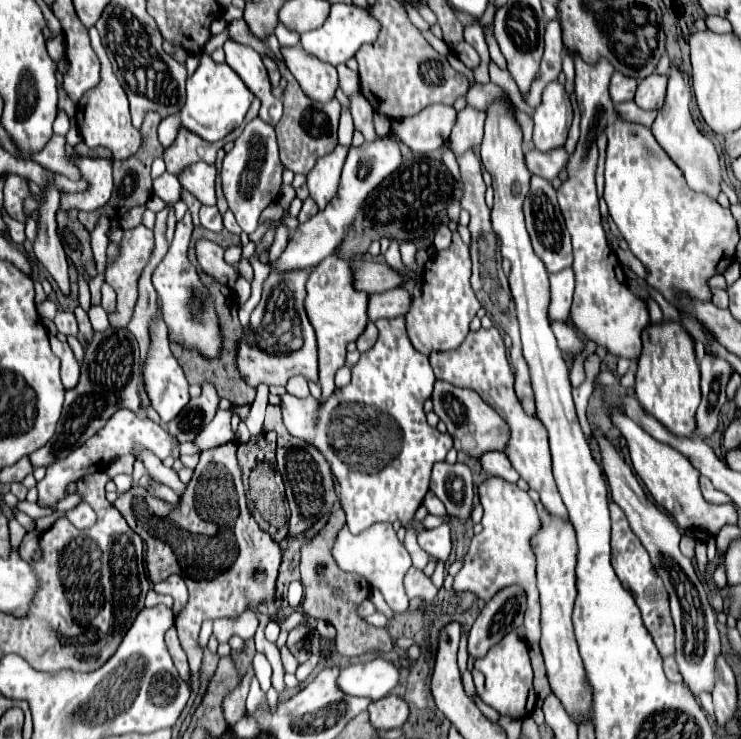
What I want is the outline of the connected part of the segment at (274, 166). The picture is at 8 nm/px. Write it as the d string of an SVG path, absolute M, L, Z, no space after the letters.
M252 119L242 135L234 141L234 149L226 153L222 165L222 191L228 203L228 209L236 215L238 225L244 233L254 233L258 227L260 213L278 197L282 185L282 163L278 157L278 143L274 127L264 123L262 119Z

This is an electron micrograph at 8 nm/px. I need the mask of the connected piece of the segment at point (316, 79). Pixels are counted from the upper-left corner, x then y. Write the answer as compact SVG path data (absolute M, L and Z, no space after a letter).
M284 47L282 55L286 59L286 67L300 83L302 91L318 101L328 103L336 97L338 89L338 73L336 67L318 61L316 57L308 55L302 47Z

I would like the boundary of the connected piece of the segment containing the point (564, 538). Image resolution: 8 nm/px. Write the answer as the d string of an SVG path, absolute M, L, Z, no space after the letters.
M541 502L536 503L536 509L540 529L532 537L532 551L536 555L536 579L542 605L540 649L546 661L546 673L554 695L562 701L566 711L576 717L584 715L584 711L590 711L590 687L586 683L586 671L572 627L572 609L576 599L576 537L568 519L550 515L550 511L546 511Z

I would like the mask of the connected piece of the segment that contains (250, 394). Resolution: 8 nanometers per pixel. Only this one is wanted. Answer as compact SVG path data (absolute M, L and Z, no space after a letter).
M178 343L170 345L172 355L178 359L180 367L184 369L184 375L188 383L202 383L210 381L216 383L218 395L226 397L232 405L246 405L254 401L256 389L244 383L240 373L234 365L234 353L222 351L222 359L202 359L198 351L186 351L184 347L178 347Z

